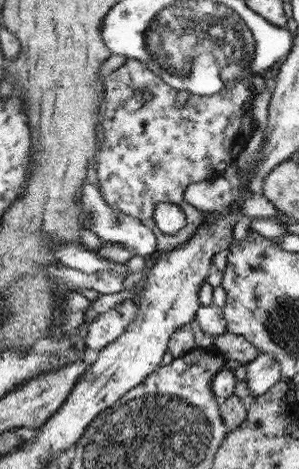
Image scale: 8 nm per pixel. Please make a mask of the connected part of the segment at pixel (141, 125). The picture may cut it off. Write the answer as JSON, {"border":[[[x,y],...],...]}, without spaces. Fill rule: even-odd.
{"border":[[[127,59],[125,64],[121,67],[116,68],[105,76],[105,86],[106,86],[106,96],[107,96],[107,105],[105,115],[101,117],[101,123],[103,127],[103,142],[101,151],[99,151],[99,158],[96,158],[97,162],[97,180],[99,183],[99,192],[104,198],[104,201],[114,209],[117,209],[133,218],[138,218],[145,226],[148,226],[149,229],[156,236],[156,249],[159,253],[162,252],[171,252],[173,250],[179,249],[185,245],[190,239],[195,235],[195,232],[198,230],[199,226],[203,225],[205,221],[206,213],[200,211],[199,209],[190,208],[183,201],[183,193],[189,184],[196,182],[201,182],[205,180],[213,181],[217,177],[221,177],[223,172],[229,168],[229,164],[235,164],[237,156],[241,154],[241,150],[245,148],[247,140],[251,138],[251,132],[253,132],[253,118],[251,118],[251,98],[254,97],[254,86],[252,85],[252,80],[241,79],[239,82],[236,82],[232,87],[221,90],[211,96],[199,96],[195,94],[190,94],[187,99],[187,103],[183,106],[177,107],[175,105],[175,100],[177,100],[178,90],[175,87],[171,87],[169,84],[162,81],[161,76],[157,75],[146,65],[146,63],[141,62],[139,59]],[[136,90],[142,90],[145,95],[143,98],[136,95]],[[159,203],[173,203],[177,206],[183,207],[183,212],[186,214],[187,225],[183,227],[182,230],[179,230],[175,235],[165,235],[154,221],[154,210]]]}

